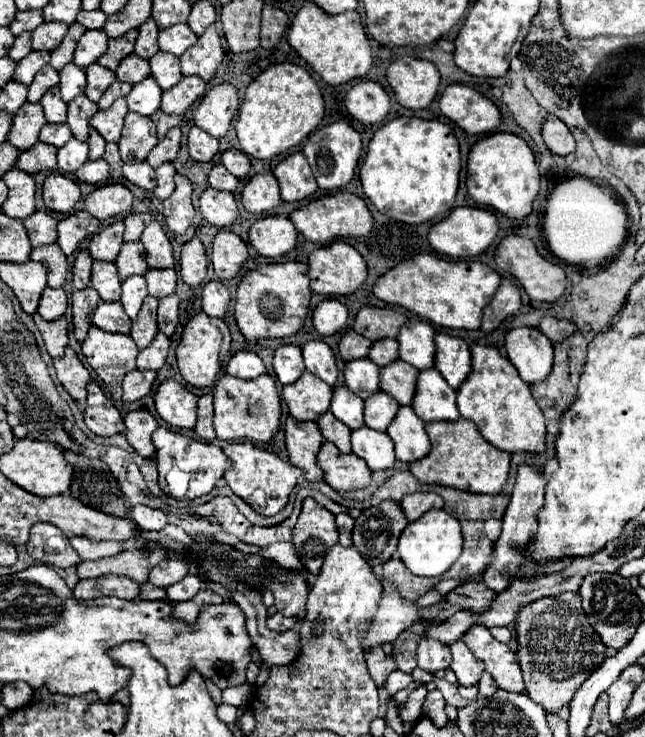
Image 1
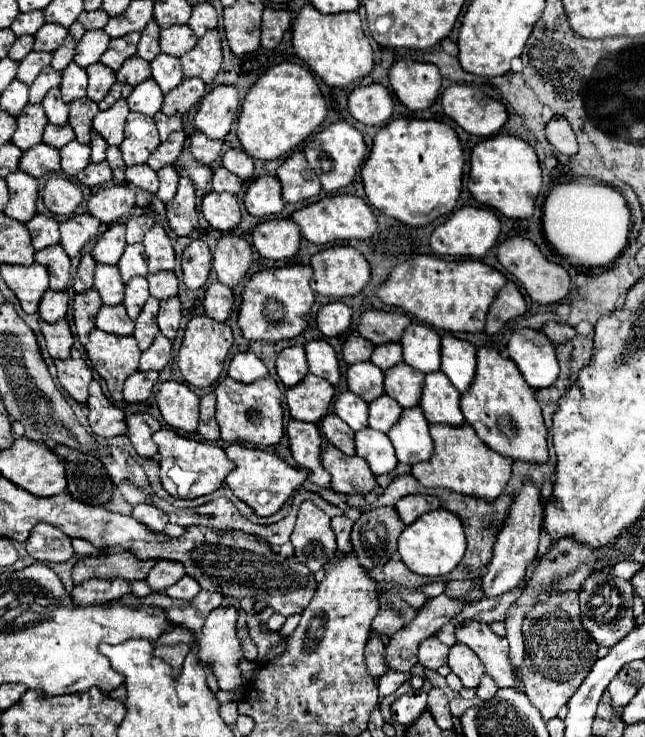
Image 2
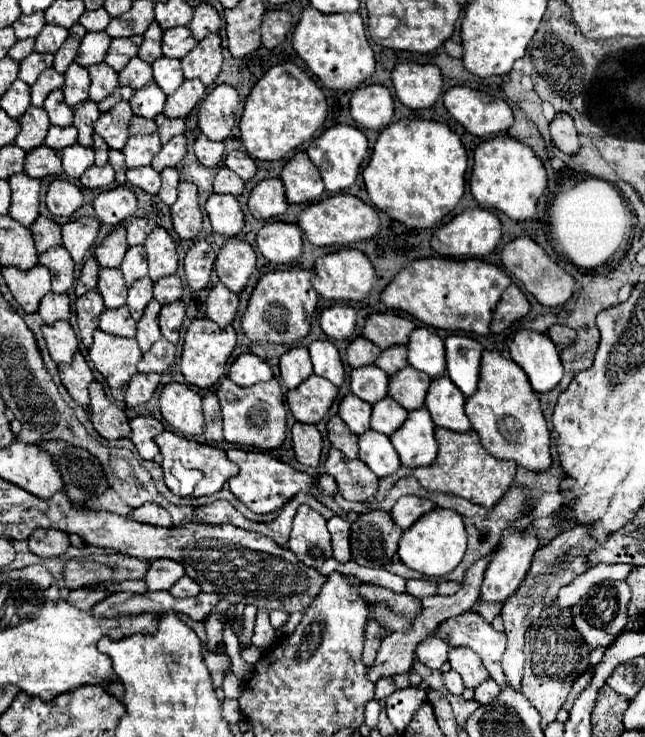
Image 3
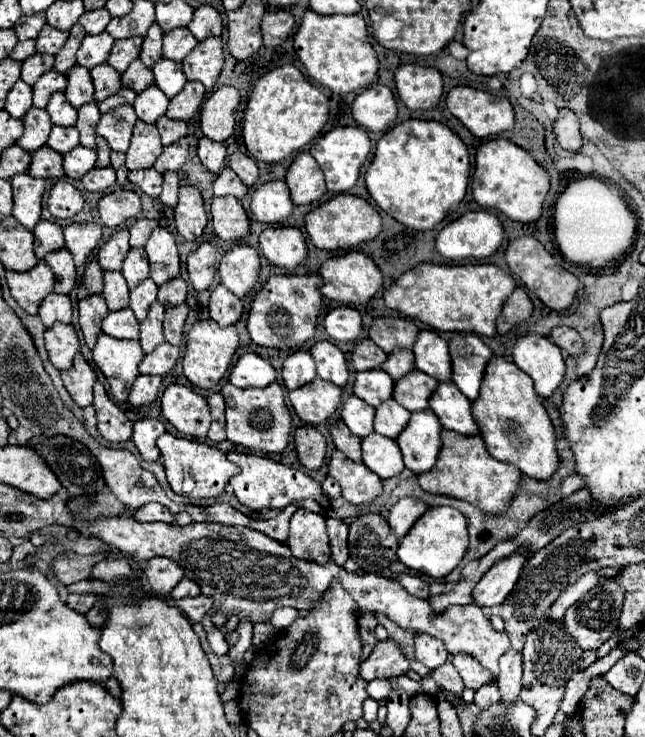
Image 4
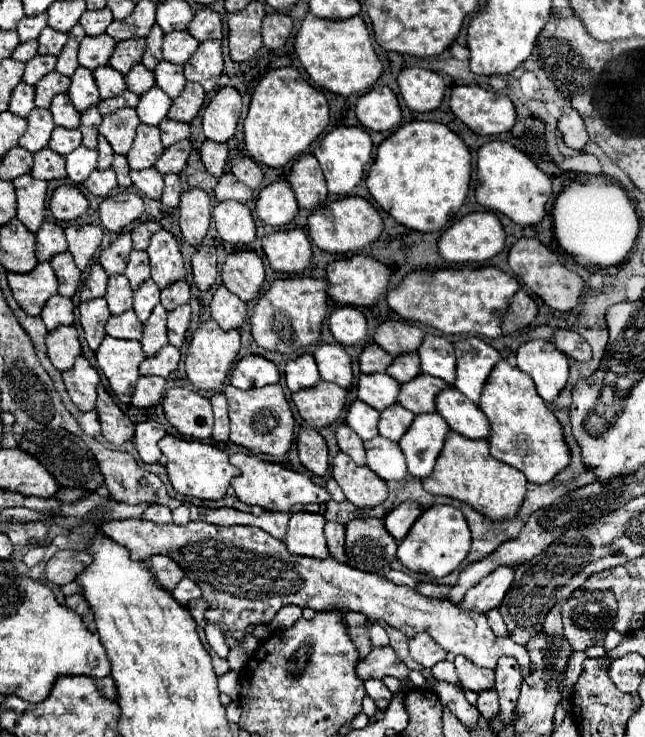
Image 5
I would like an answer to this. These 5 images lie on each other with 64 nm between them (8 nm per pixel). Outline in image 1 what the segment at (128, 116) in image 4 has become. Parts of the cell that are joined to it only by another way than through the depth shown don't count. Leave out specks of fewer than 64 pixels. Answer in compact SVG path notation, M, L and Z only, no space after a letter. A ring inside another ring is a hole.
M126 98L116 100L108 110L98 110L92 120L90 126L94 126L106 142L118 142L120 140L120 132L122 132L122 124L124 124L124 116L128 112L126 106Z

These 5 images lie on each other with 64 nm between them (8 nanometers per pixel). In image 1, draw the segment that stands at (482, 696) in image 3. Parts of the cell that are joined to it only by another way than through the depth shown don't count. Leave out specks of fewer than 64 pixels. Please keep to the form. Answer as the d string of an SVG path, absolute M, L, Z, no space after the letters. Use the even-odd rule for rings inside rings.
M484 672L482 674L482 678L480 678L480 682L478 682L478 688L480 688L480 694L482 696L492 696L496 690L498 690L498 686L496 686L496 682L494 682L494 678L488 674L488 672Z

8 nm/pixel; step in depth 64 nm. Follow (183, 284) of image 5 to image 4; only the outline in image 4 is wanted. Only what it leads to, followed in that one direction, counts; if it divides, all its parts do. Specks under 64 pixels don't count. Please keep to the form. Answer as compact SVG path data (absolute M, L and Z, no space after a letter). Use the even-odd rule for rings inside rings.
M172 278L158 286L158 302L164 308L172 308L186 300L186 282L182 278Z

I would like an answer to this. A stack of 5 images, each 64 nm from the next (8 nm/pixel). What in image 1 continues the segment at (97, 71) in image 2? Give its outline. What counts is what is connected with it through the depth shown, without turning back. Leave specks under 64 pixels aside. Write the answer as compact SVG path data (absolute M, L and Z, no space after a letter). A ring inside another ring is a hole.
M90 64L86 68L86 78L88 78L88 86L84 90L84 94L92 100L92 102L98 102L100 96L104 94L104 90L112 84L112 80L116 78L112 70L100 66L100 64Z

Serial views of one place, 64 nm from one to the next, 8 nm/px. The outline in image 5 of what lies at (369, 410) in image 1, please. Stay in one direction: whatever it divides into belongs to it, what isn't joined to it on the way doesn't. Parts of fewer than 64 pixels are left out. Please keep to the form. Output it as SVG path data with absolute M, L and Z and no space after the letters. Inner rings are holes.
M392 404L390 408L384 408L380 412L380 420L378 420L378 432L394 442L398 442L402 438L402 434L410 428L414 420L414 414L408 412L406 408L402 408L400 404Z

